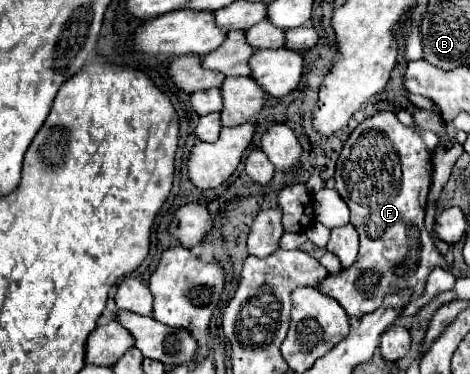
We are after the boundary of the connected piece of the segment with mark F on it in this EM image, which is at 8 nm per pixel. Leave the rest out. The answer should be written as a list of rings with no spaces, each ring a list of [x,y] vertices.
[[[379,111],[367,117],[343,143],[335,169],[335,189],[351,209],[351,223],[357,227],[361,247],[353,265],[339,273],[329,273],[317,289],[333,297],[349,317],[377,311],[385,295],[401,287],[413,289],[415,301],[423,295],[427,275],[435,267],[449,269],[423,225],[431,169],[431,153],[419,131],[405,127],[393,111]]]

